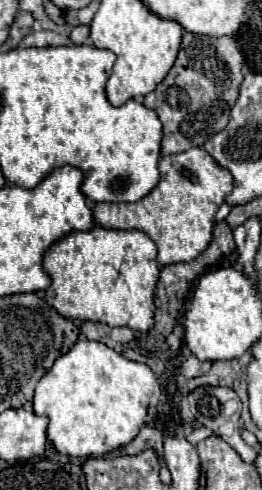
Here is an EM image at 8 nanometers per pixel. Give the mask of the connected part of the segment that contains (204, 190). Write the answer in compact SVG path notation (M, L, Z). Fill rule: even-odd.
M189 148L181 154L163 156L159 160L161 180L153 192L139 202L103 202L93 206L93 220L97 226L115 230L141 230L157 244L159 266L191 262L211 242L213 218L225 196L233 190L231 174L217 166L203 148Z

